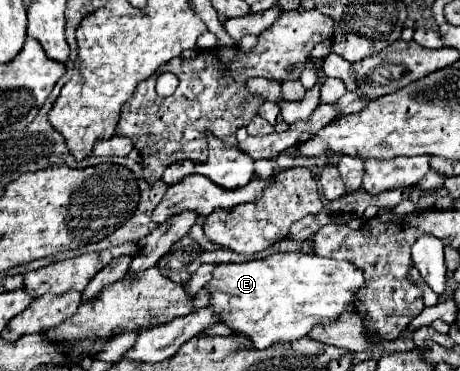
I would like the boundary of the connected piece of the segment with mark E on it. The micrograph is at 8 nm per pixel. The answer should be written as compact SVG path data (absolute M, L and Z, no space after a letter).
M284 252L256 258L242 264L220 264L212 272L210 284L206 290L212 294L210 306L222 316L222 322L228 324L236 334L248 336L252 346L264 350L276 342L296 342L310 334L314 326L328 326L342 312L354 310L354 296L366 286L364 272L354 268L352 262L322 258L314 252Z

